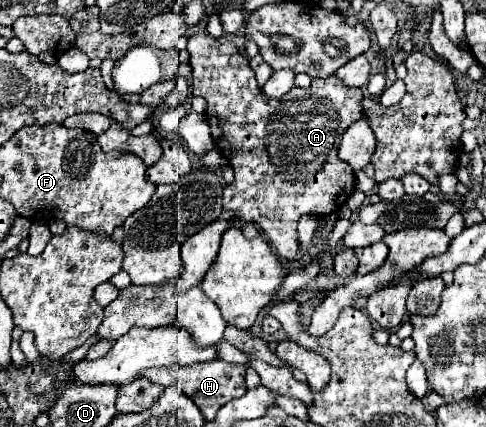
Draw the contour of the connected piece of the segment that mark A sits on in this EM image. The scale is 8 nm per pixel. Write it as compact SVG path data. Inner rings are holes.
M199 30L189 38L187 50L191 54L189 64L193 68L193 96L207 100L211 134L217 140L217 148L225 152L223 156L235 170L235 180L223 192L223 210L233 210L239 220L259 226L281 258L295 260L299 250L297 220L303 214L327 216L337 212L355 190L355 172L339 160L337 148L343 132L363 116L359 104L363 92L359 88L345 86L337 76L329 76L325 80L315 78L309 88L293 88L287 96L273 100L257 88L249 60L239 54L231 42L221 40L219 44L205 30Z

